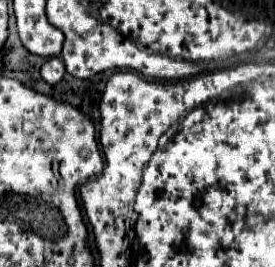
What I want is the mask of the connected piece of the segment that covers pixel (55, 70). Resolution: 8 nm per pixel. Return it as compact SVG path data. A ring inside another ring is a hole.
M51 58L43 64L41 68L41 76L47 84L57 84L63 76L65 76L65 64L61 58Z

